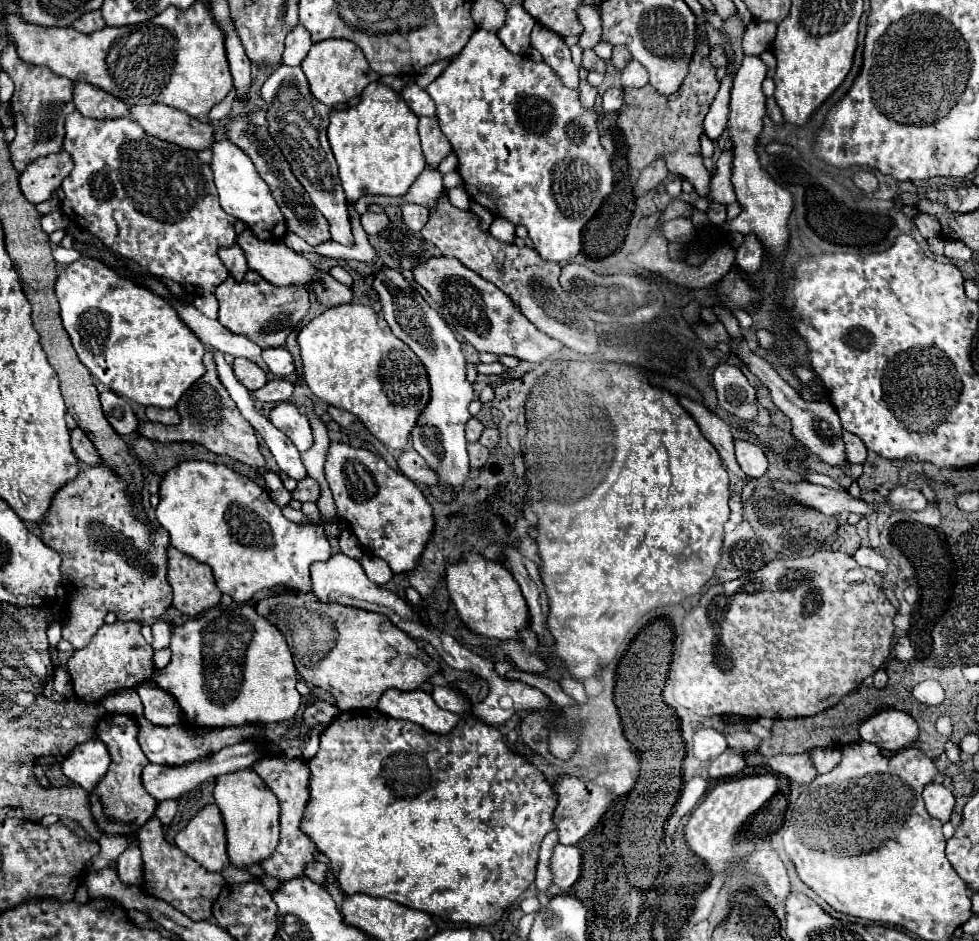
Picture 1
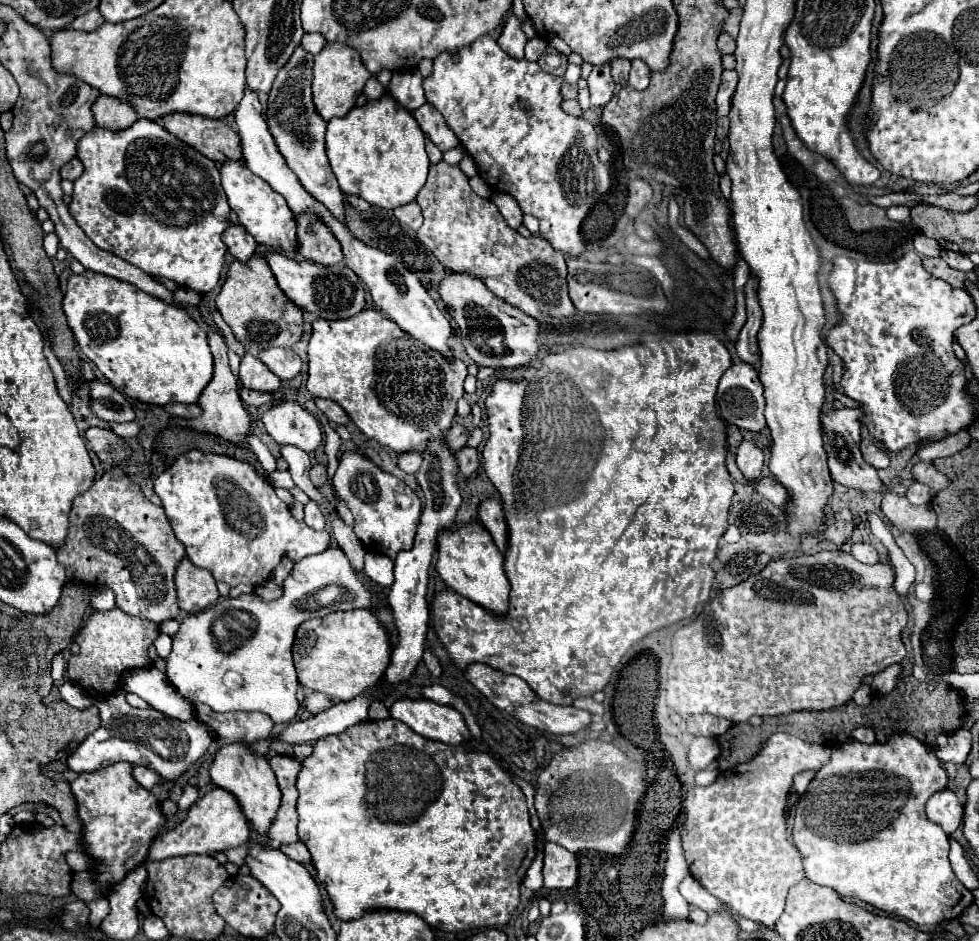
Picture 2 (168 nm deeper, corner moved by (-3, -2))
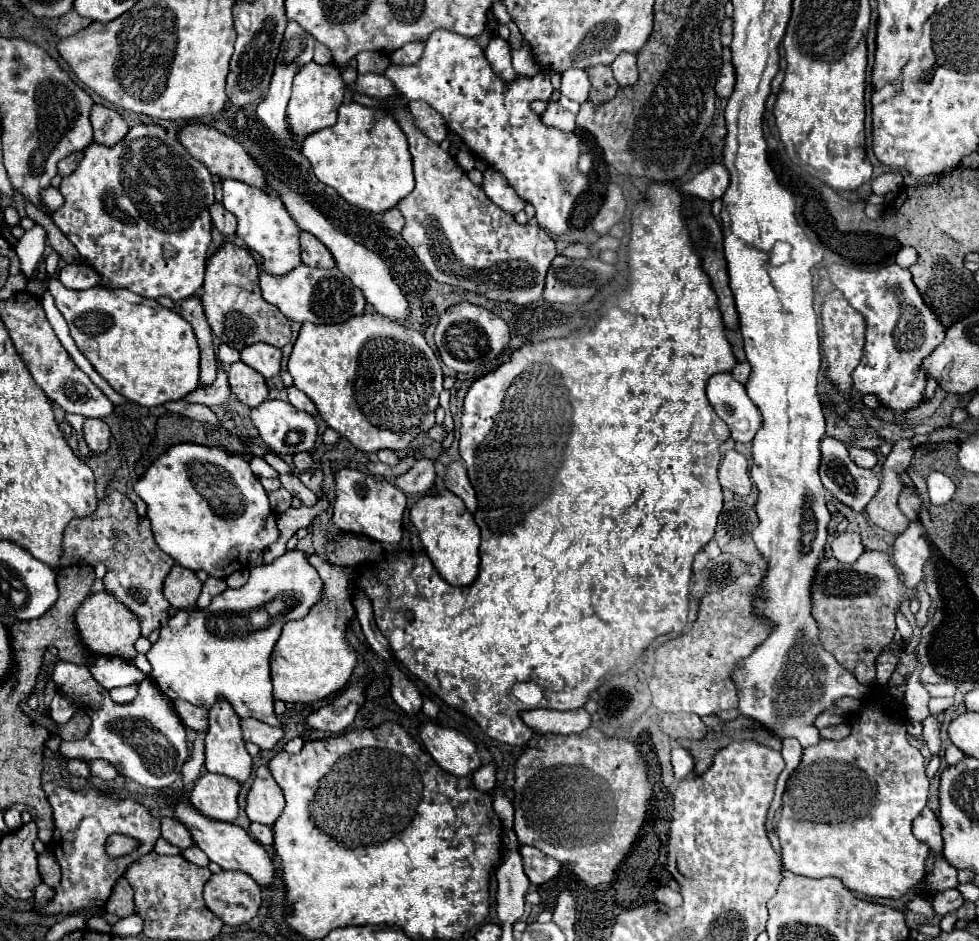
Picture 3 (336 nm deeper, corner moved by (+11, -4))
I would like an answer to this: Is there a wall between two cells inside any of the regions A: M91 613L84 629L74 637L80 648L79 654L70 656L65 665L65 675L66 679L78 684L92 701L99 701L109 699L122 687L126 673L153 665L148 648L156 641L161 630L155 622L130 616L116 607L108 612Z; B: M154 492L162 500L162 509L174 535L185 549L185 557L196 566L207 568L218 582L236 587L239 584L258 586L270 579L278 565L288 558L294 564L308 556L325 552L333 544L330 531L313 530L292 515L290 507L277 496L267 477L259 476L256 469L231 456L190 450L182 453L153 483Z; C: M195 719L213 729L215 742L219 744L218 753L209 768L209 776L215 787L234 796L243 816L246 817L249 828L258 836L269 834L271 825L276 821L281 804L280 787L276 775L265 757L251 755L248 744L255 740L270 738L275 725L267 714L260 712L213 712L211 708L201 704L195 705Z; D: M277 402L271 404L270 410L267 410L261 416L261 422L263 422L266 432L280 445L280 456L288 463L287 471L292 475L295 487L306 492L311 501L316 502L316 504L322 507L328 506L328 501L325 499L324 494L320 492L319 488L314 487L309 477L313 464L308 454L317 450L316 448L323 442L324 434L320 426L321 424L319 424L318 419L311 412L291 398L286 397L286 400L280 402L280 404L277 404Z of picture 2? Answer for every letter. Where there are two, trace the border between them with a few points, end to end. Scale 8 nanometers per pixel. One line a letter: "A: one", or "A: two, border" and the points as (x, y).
A: one
B: one
C: two, border (248, 743), (239, 741), (227, 743), (220, 747)
D: two, border (280, 445), (288, 443), (309, 452)

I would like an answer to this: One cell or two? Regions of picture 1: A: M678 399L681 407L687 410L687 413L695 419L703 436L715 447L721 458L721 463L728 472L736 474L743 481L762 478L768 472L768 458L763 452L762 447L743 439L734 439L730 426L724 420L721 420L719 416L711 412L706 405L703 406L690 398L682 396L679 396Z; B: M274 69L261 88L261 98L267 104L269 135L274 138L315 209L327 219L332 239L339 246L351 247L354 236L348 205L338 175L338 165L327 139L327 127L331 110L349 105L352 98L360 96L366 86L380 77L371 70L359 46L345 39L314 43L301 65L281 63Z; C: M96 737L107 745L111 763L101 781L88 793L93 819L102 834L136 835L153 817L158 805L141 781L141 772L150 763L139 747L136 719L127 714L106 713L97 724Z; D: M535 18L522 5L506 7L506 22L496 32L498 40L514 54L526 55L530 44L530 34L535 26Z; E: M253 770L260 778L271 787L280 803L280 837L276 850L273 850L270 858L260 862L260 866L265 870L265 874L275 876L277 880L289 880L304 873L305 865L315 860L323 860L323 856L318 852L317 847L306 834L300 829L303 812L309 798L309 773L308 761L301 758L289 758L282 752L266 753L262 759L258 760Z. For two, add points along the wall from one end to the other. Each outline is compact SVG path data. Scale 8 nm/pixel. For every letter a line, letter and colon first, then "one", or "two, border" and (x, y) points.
A: two, border (734, 439), (733, 450), (736, 462), (741, 470), (752, 478)
B: two, border (301, 65), (300, 68), (307, 80), (310, 91), (330, 110)
C: one
D: one
E: one

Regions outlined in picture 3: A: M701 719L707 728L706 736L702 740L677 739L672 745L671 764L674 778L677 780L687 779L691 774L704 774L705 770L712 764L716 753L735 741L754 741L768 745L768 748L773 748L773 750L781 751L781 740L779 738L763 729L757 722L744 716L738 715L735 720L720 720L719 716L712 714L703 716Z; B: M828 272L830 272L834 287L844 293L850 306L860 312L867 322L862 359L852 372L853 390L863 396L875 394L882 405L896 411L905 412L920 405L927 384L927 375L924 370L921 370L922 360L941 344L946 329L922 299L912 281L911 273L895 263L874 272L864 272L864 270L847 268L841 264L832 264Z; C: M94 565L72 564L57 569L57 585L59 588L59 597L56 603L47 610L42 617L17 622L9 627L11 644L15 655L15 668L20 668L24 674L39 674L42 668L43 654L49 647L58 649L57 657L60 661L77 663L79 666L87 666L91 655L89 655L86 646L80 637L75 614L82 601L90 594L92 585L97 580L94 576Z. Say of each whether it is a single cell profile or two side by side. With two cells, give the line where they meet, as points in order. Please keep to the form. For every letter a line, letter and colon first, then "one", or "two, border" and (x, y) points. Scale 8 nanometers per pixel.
A: two, border (674, 744), (682, 746), (693, 758), (693, 773)
B: one
C: one

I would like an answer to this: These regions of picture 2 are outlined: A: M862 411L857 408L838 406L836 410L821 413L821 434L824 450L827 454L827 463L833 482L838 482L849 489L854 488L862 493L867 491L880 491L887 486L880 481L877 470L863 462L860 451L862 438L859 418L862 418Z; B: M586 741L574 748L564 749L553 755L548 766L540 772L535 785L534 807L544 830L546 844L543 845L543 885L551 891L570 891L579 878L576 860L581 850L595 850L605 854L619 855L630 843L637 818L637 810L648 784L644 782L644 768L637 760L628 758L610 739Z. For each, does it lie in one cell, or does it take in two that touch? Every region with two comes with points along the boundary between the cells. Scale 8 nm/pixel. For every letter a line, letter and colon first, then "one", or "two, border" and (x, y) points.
A: one
B: two, border (546, 841), (555, 842), (573, 852)

